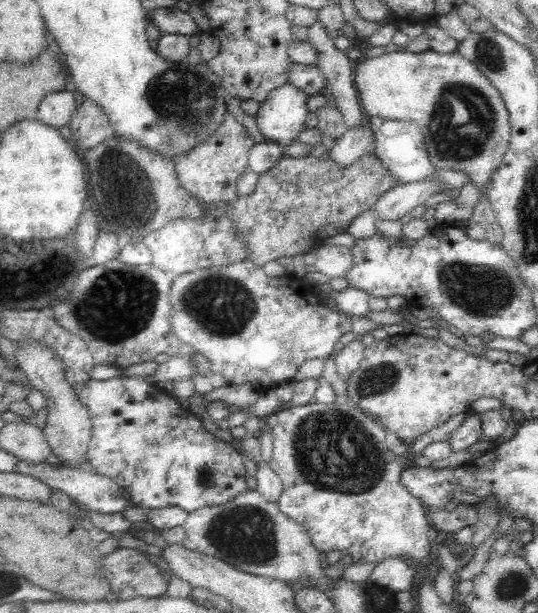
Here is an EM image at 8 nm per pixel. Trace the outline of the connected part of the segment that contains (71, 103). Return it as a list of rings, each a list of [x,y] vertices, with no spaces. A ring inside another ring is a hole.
[[[64,89],[50,92],[38,106],[37,120],[58,129],[63,125],[69,125],[76,109],[77,102],[74,91]]]

